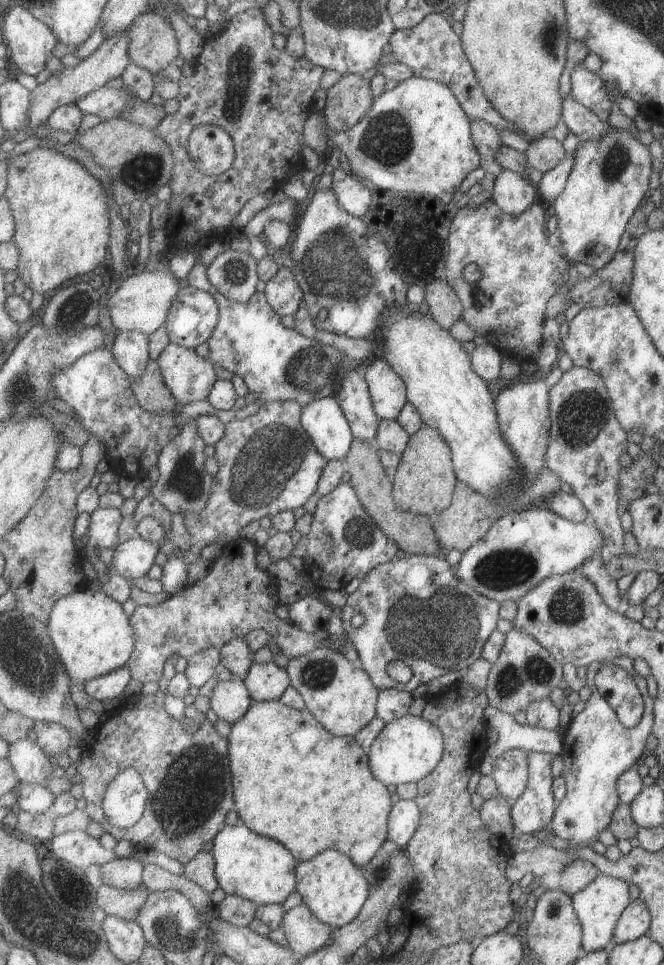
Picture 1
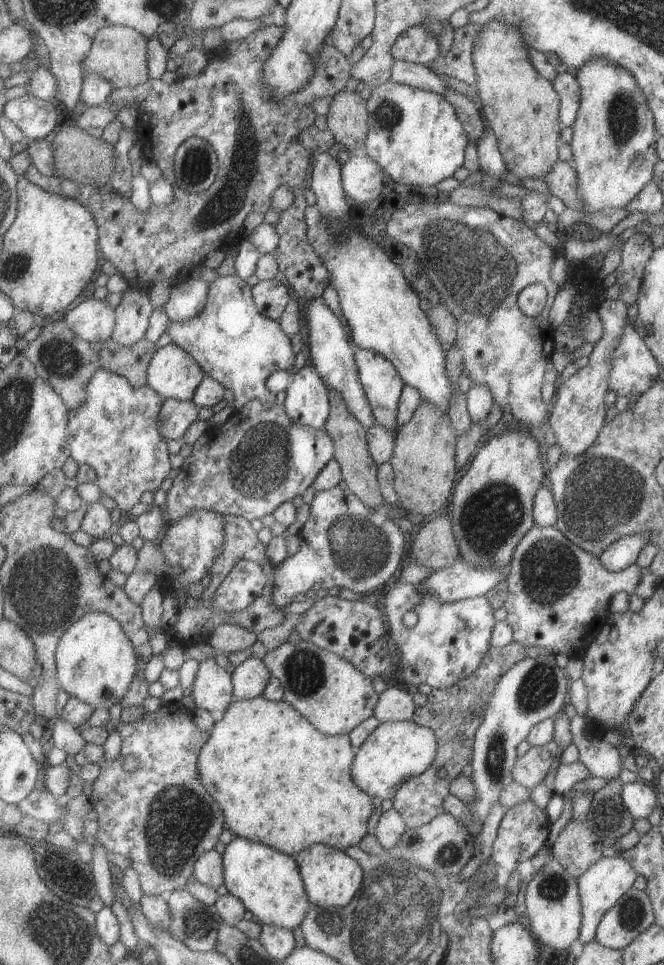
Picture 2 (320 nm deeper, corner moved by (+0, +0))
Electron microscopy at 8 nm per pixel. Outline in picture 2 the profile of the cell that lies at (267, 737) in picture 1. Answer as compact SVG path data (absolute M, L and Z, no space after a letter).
M264 695L257 696L253 699L243 699L231 704L231 708L227 710L221 721L214 724L211 738L207 740L205 747L201 752L199 760L199 772L201 772L201 780L207 788L207 792L211 796L215 796L215 800L221 804L226 817L226 828L234 833L236 837L248 838L255 843L264 843L267 846L285 852L290 856L296 857L303 850L312 848L317 844L327 844L331 847L342 849L351 846L359 846L359 842L367 833L369 826L369 818L373 816L373 796L365 792L353 780L353 764L357 758L357 750L352 744L348 735L327 735L320 732L307 718L303 718L293 704L288 701L269 701Z

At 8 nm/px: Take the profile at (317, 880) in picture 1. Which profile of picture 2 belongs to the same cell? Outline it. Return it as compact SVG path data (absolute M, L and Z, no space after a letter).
M317 844L303 850L295 858L298 861L307 894L313 905L345 908L355 900L355 896L358 896L359 888L363 888L361 864L342 849L327 844Z

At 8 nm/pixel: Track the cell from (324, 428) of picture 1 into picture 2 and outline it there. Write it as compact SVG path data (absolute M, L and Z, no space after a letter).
M304 366L294 375L290 376L287 392L286 408L289 416L295 423L309 426L317 430L326 430L329 416L331 416L330 389L320 376L318 369L312 366Z

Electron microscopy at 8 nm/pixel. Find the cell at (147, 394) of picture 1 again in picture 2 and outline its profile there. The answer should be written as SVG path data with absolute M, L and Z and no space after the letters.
M146 337L127 348L112 338L100 350L101 365L105 370L127 378L135 388L143 388L148 385L149 366L157 352L157 346Z

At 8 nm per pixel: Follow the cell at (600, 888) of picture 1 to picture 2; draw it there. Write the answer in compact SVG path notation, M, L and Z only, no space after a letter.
M618 854L611 857L602 857L590 868L587 868L581 876L576 879L577 892L581 904L581 925L578 931L579 941L585 945L594 940L597 924L601 916L617 902L619 896L623 896L627 890L632 888L637 877L635 870L629 866Z

